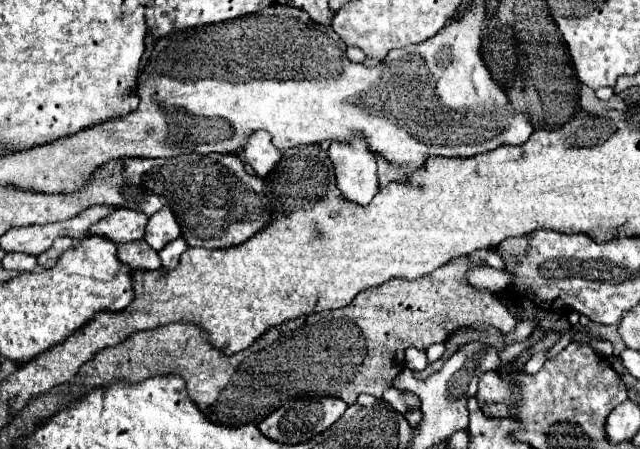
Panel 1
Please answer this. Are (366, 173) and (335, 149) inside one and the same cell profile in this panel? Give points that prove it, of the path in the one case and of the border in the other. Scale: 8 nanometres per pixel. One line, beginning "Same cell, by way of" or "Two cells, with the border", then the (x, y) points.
Same cell, by way of (367, 169)

